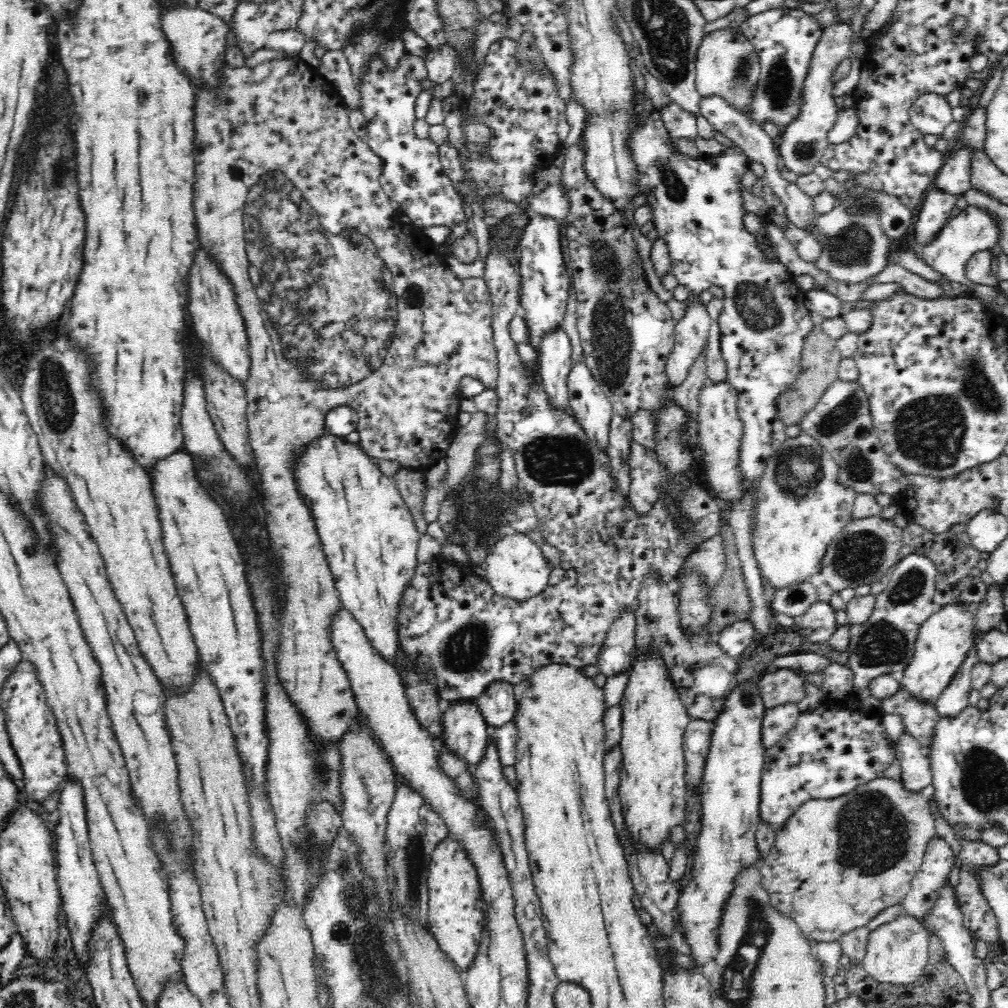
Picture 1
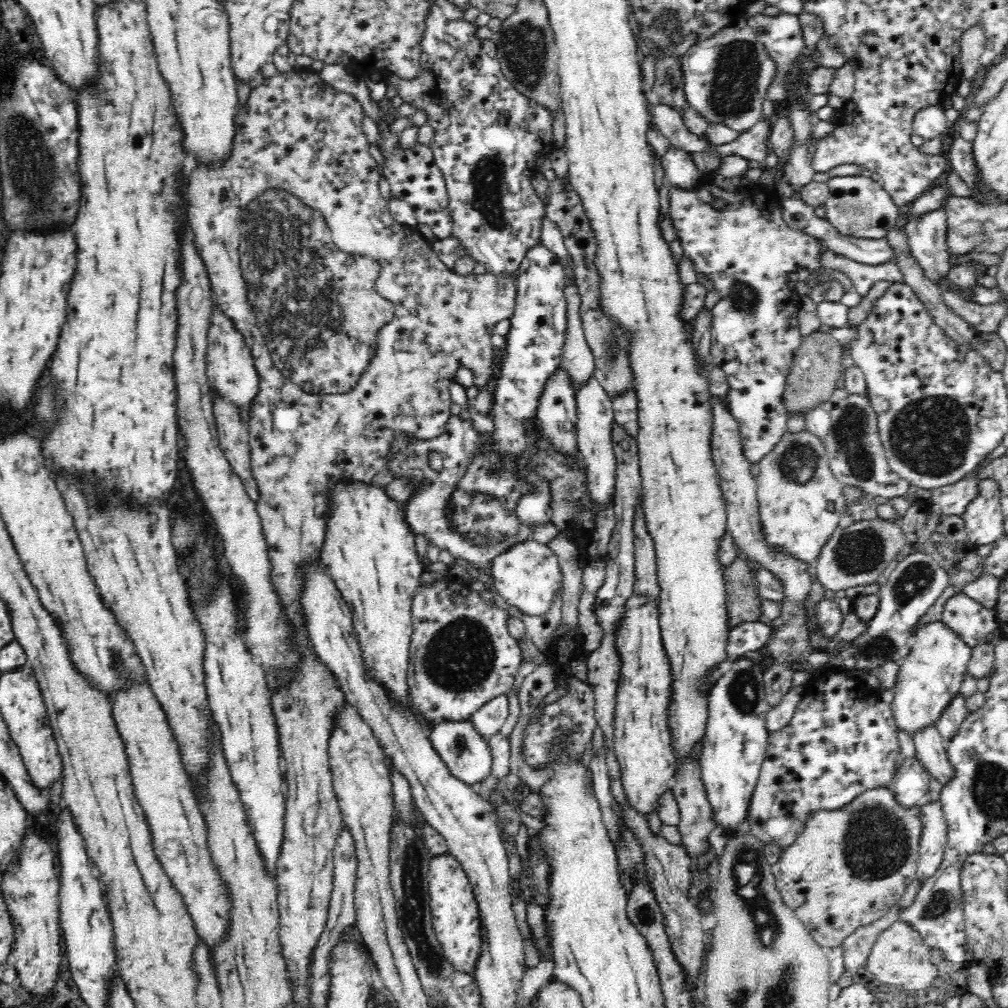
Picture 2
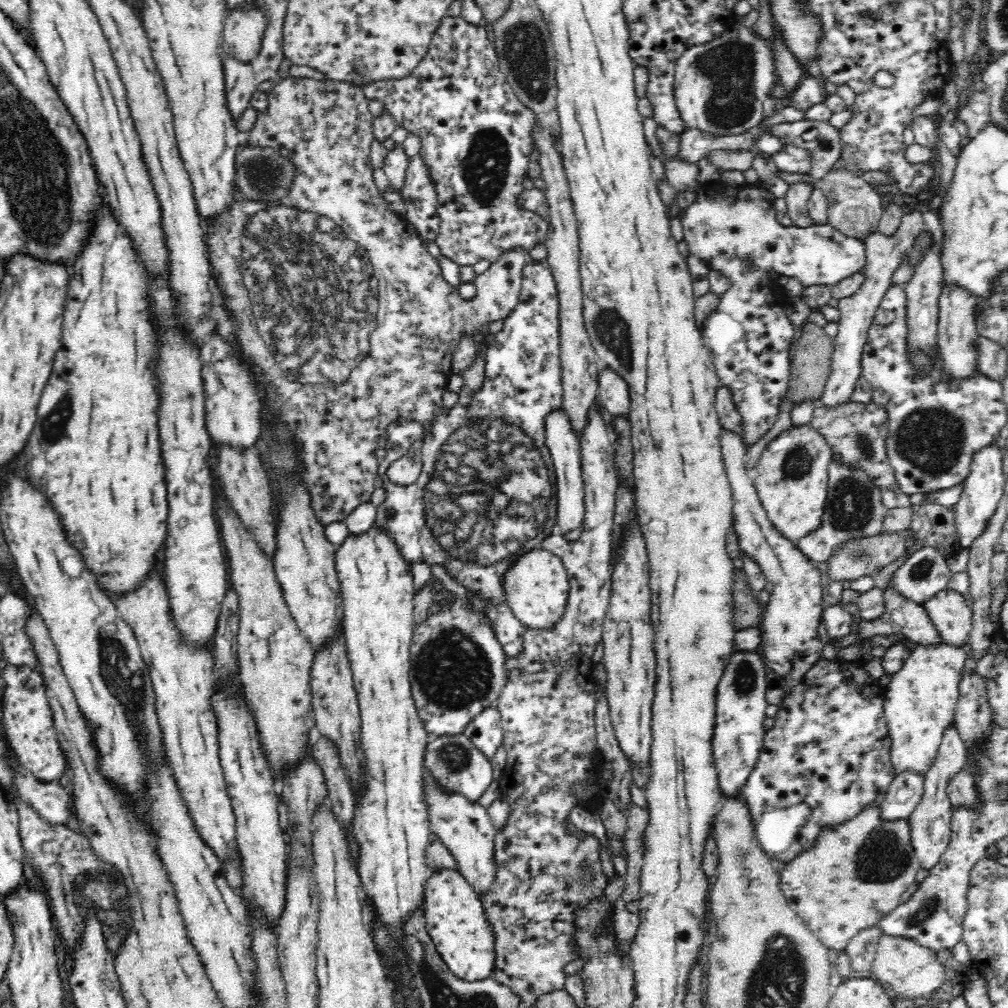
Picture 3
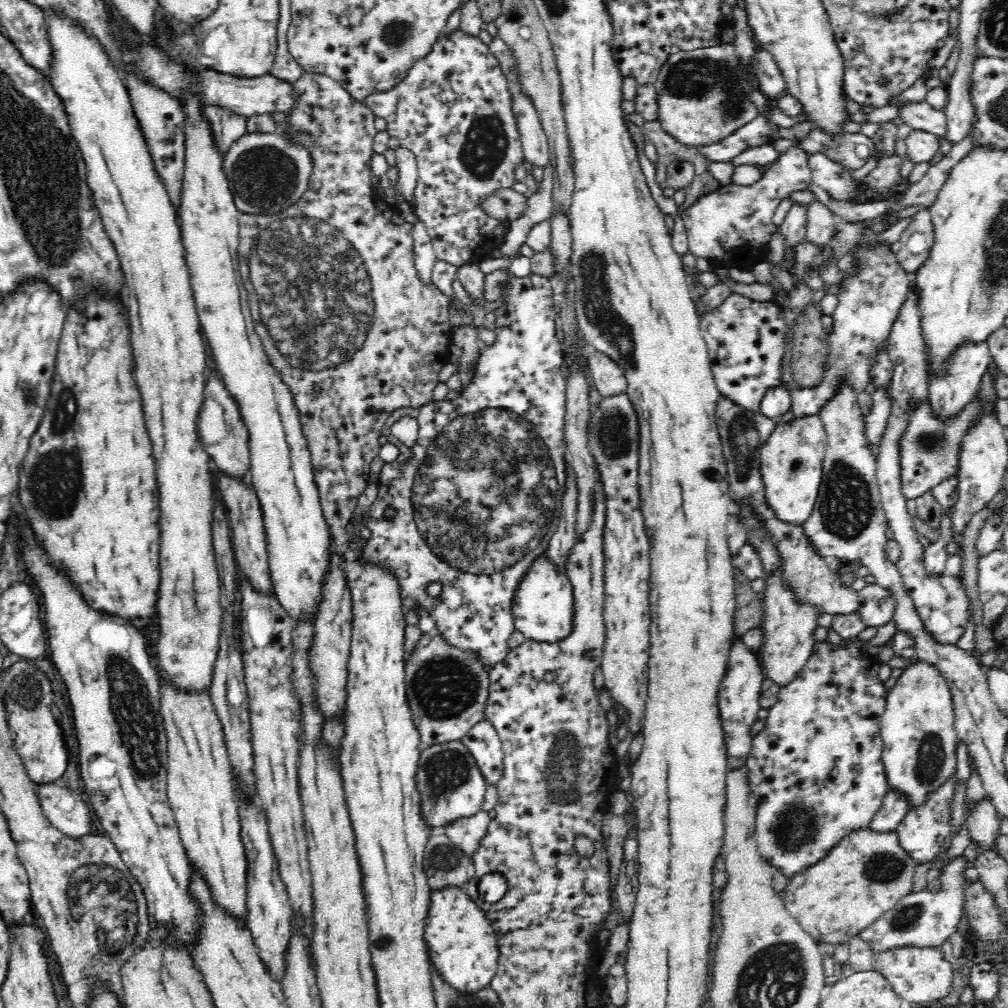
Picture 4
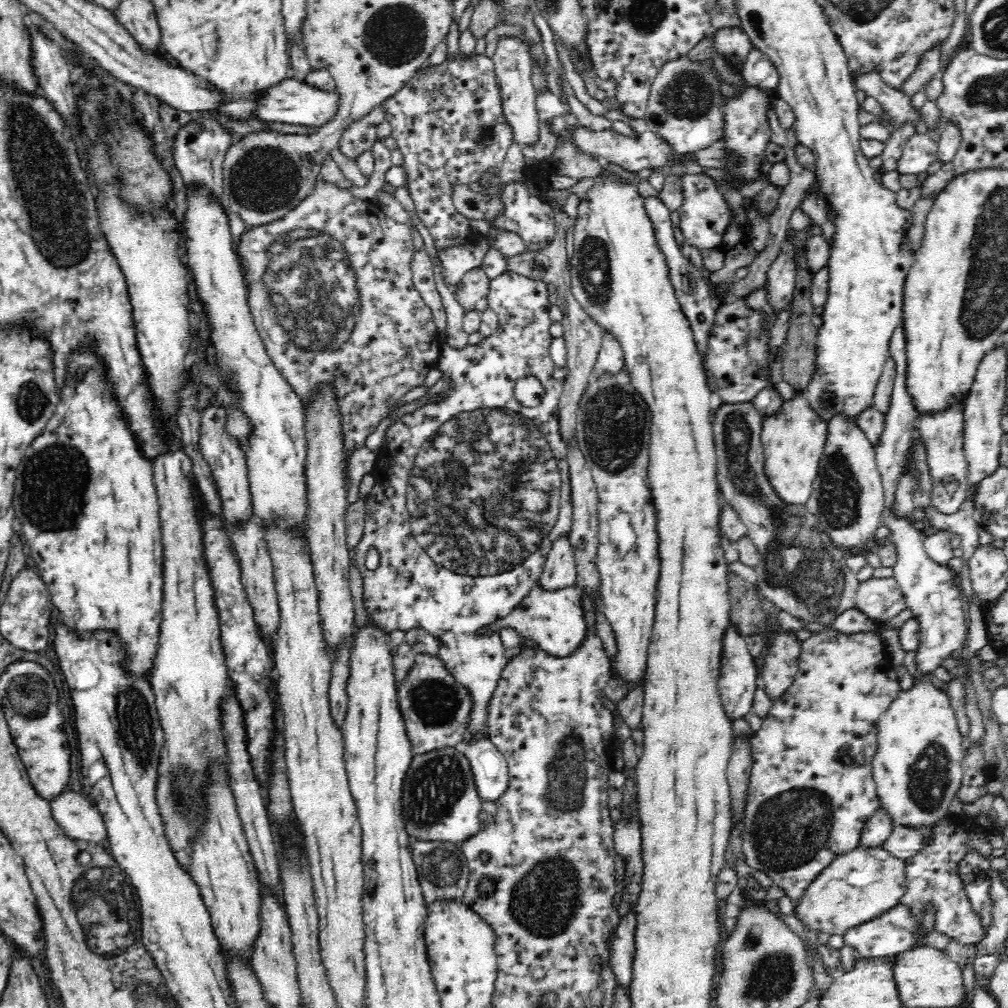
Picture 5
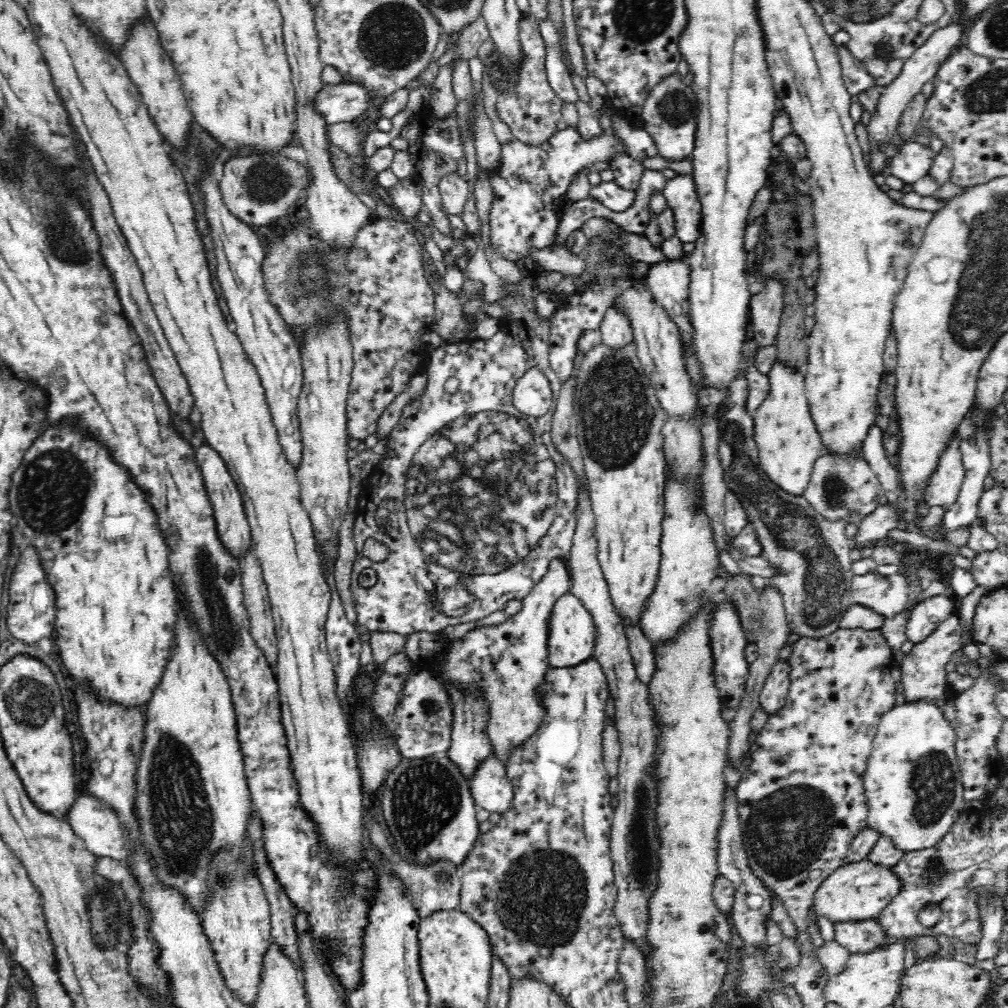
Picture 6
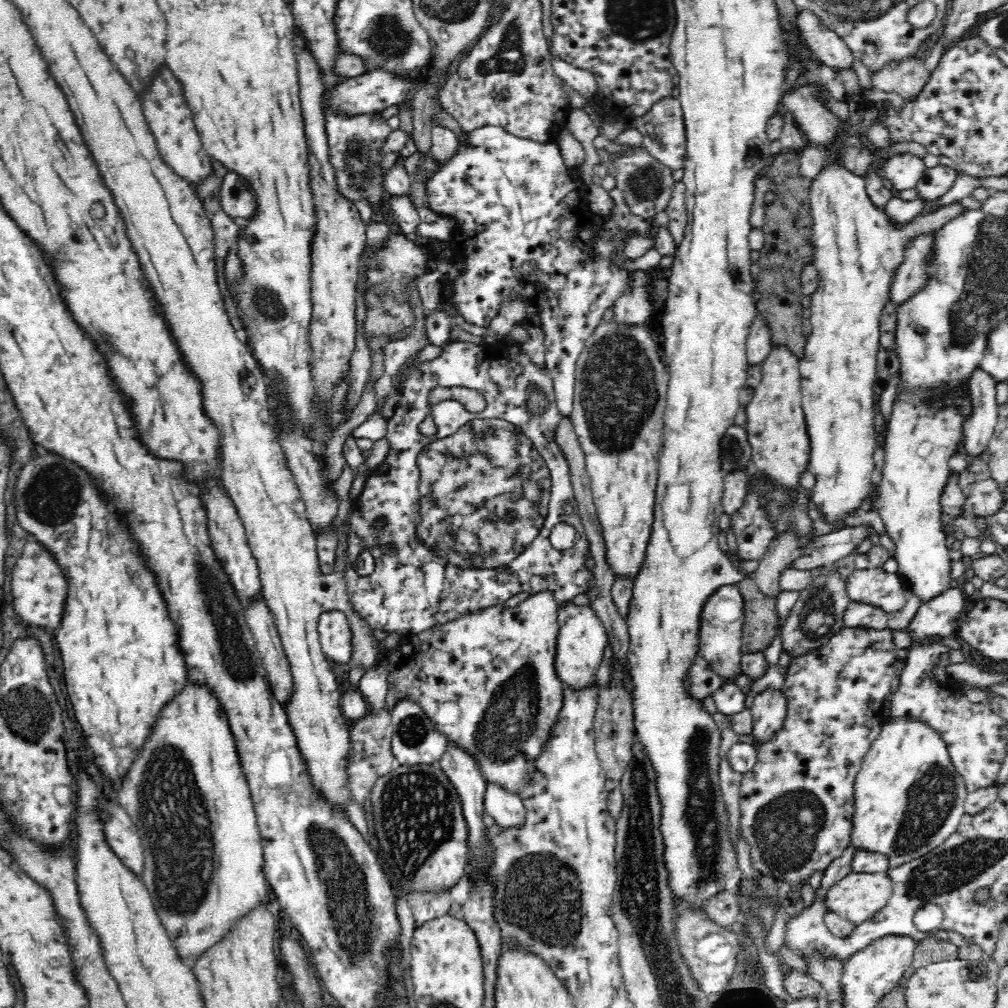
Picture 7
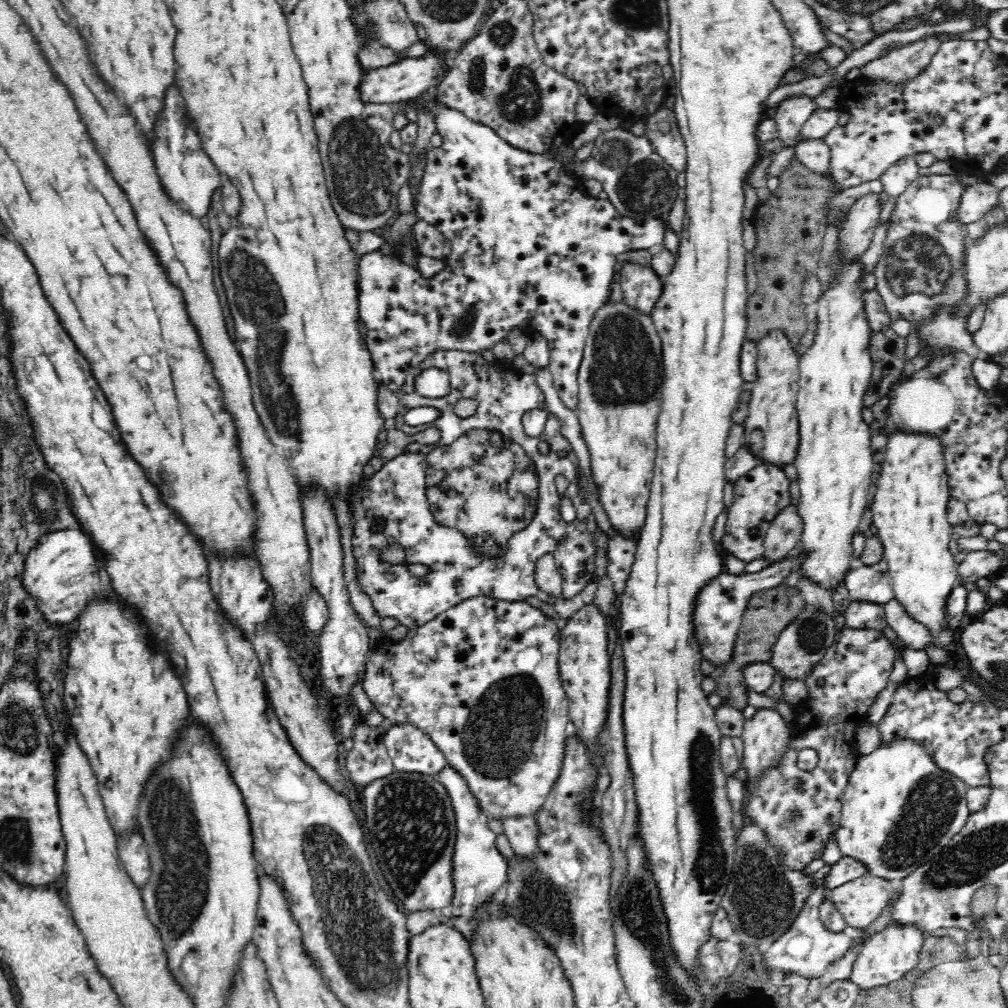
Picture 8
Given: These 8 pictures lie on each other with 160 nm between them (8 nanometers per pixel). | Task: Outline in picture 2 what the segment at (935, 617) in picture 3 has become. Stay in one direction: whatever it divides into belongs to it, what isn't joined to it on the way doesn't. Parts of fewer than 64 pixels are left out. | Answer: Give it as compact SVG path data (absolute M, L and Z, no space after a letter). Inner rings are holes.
M956 593L945 602L941 618L958 631L972 649L986 644L996 646L1001 639L995 609L986 608L964 593Z

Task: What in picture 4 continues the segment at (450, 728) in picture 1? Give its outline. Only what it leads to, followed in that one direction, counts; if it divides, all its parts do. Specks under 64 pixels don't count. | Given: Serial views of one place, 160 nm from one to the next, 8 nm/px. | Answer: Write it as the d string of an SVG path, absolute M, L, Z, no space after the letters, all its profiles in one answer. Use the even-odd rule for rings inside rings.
M462 740L424 746L416 778L422 797L422 817L432 828L442 827L462 815L475 815L484 802L484 794L489 785L474 755Z

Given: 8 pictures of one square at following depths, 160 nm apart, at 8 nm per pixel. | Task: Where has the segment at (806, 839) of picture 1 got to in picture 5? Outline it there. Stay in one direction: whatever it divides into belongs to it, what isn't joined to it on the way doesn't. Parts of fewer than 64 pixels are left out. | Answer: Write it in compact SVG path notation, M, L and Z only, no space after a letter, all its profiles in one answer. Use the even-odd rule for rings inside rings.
M862 844L856 845L852 850L846 851L845 853L839 854L832 860L832 862L826 866L826 868L822 869L822 872L808 884L808 886L802 891L802 894L799 894L799 897L795 900L795 904L793 905L793 915L803 922L803 924L809 930L820 930L820 932L824 932L824 934L829 934L830 936L842 936L844 937L847 933L849 933L850 929L853 929L856 926L860 926L881 914L884 914L887 910L890 910L893 906L896 906L900 903L902 896L908 890L907 887L907 876L906 876L906 860L900 859L896 857L896 855L892 855L884 844L880 844L880 846L870 846L870 848L866 848L866 846L862 846Z

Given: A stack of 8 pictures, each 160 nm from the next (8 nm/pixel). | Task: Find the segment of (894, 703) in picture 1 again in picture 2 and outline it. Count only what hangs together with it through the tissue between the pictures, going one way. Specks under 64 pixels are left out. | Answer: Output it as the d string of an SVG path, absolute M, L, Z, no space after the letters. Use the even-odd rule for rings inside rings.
M936 724L926 726L912 736L916 754L926 770L942 785L953 775L953 766L948 762L947 741L942 738Z

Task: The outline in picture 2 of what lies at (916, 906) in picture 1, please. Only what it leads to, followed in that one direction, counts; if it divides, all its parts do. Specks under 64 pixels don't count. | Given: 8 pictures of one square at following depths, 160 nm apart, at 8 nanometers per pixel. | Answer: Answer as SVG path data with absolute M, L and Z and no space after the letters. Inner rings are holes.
M938 800L922 806L922 825L916 878L923 883L940 870L946 850L947 822Z

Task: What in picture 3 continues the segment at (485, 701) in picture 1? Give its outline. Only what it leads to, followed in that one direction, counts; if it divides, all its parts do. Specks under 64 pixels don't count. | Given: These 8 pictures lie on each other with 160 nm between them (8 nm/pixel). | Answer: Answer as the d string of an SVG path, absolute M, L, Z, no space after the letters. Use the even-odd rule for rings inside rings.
M495 705L484 708L480 714L465 727L464 735L474 741L474 745L492 760L503 742L502 716Z

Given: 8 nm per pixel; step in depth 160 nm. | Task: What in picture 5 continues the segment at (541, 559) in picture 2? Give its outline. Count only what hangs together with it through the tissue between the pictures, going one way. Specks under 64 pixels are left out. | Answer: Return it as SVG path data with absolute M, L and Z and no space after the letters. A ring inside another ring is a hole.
M540 581L535 582L518 606L504 620L496 622L494 630L502 628L512 628L523 638L533 642L539 650L546 651L551 656L570 656L572 651L580 646L585 635L585 620L578 586L574 584L546 589Z

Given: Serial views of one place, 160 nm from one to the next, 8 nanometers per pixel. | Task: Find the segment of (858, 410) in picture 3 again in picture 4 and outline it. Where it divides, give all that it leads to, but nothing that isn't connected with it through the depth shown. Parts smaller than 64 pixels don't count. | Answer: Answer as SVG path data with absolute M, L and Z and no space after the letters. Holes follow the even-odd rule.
M883 388L872 390L873 405L869 410L870 413L862 414L863 420L863 436L865 436L866 448L878 456L880 452L880 444L882 438L886 434L886 426L891 416L891 404L889 399L890 393L885 392Z

